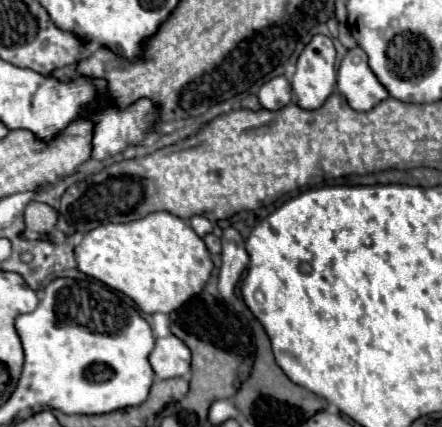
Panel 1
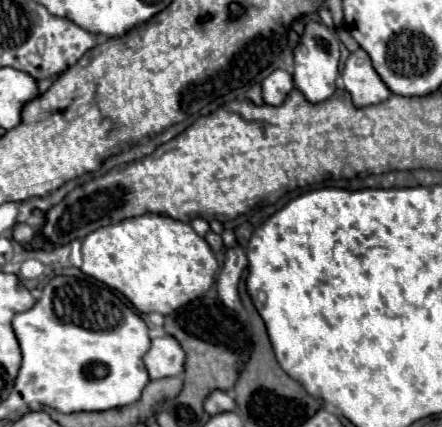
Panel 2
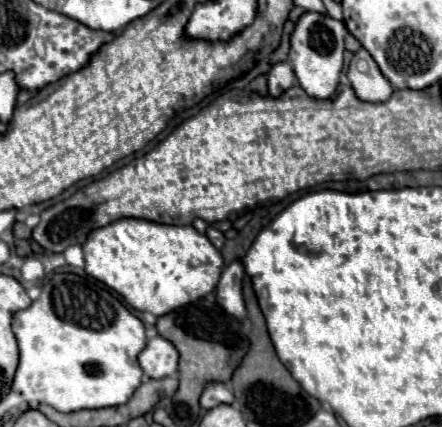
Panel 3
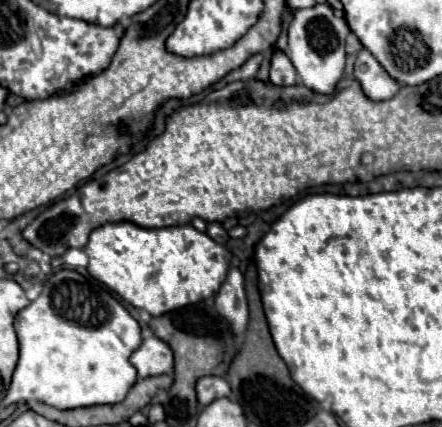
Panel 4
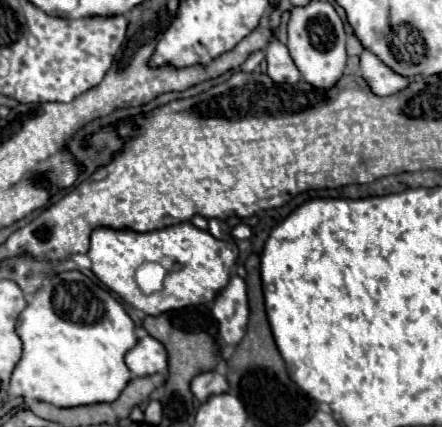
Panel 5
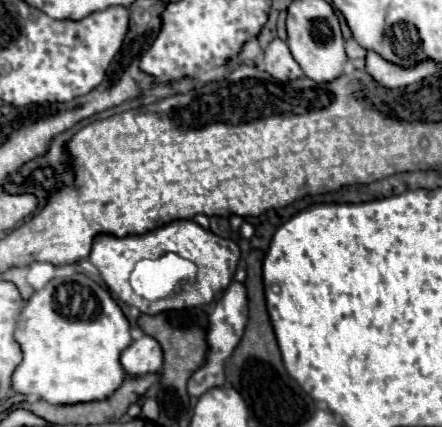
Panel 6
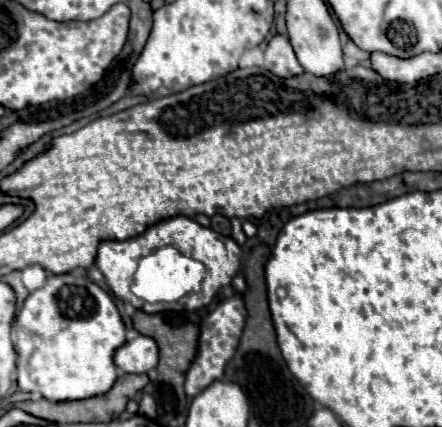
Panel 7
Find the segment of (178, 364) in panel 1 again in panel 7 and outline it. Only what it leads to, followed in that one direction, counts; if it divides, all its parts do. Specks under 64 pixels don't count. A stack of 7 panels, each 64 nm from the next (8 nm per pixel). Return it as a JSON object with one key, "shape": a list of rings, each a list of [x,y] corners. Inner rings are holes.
{"shape":[[[138,336],[114,352],[114,364],[122,372],[146,374],[158,364],[158,346],[152,338]]]}

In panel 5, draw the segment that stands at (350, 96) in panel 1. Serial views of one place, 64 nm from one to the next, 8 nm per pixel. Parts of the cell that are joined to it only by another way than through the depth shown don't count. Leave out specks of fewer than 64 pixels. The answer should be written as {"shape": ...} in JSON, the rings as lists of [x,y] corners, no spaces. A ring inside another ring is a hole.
{"shape":[[[370,50],[362,52],[362,56],[360,56],[360,70],[362,70],[362,76],[368,80],[372,92],[378,94],[378,96],[396,94],[396,92],[404,90],[410,82],[414,82],[414,78],[400,76],[398,72],[392,72],[392,68],[388,68]]]}

